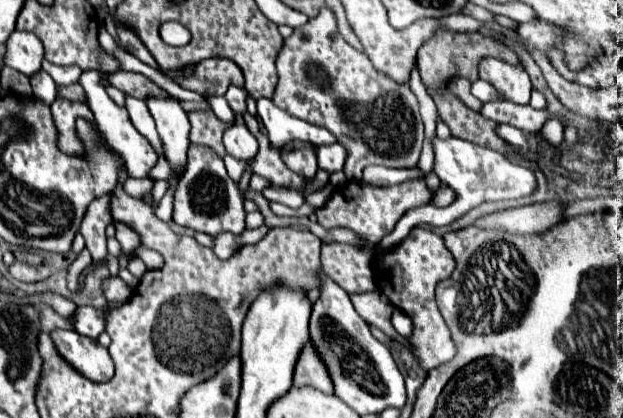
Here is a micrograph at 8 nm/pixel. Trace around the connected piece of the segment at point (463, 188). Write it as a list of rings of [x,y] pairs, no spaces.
[[[449,137],[449,139],[433,139],[433,153],[435,153],[435,165],[433,171],[439,175],[439,179],[443,183],[447,183],[451,189],[455,189],[457,199],[449,205],[449,207],[417,207],[407,211],[395,225],[395,229],[385,235],[379,243],[379,249],[391,249],[393,245],[399,245],[399,241],[403,241],[403,237],[407,237],[409,229],[427,223],[427,225],[449,225],[455,219],[459,219],[461,215],[465,215],[469,209],[485,203],[485,201],[501,201],[501,199],[519,199],[525,195],[531,195],[537,189],[537,179],[533,175],[533,171],[523,169],[519,165],[509,163],[501,153],[489,149],[489,147],[481,147],[475,145],[471,141],[463,141],[457,137]]]

